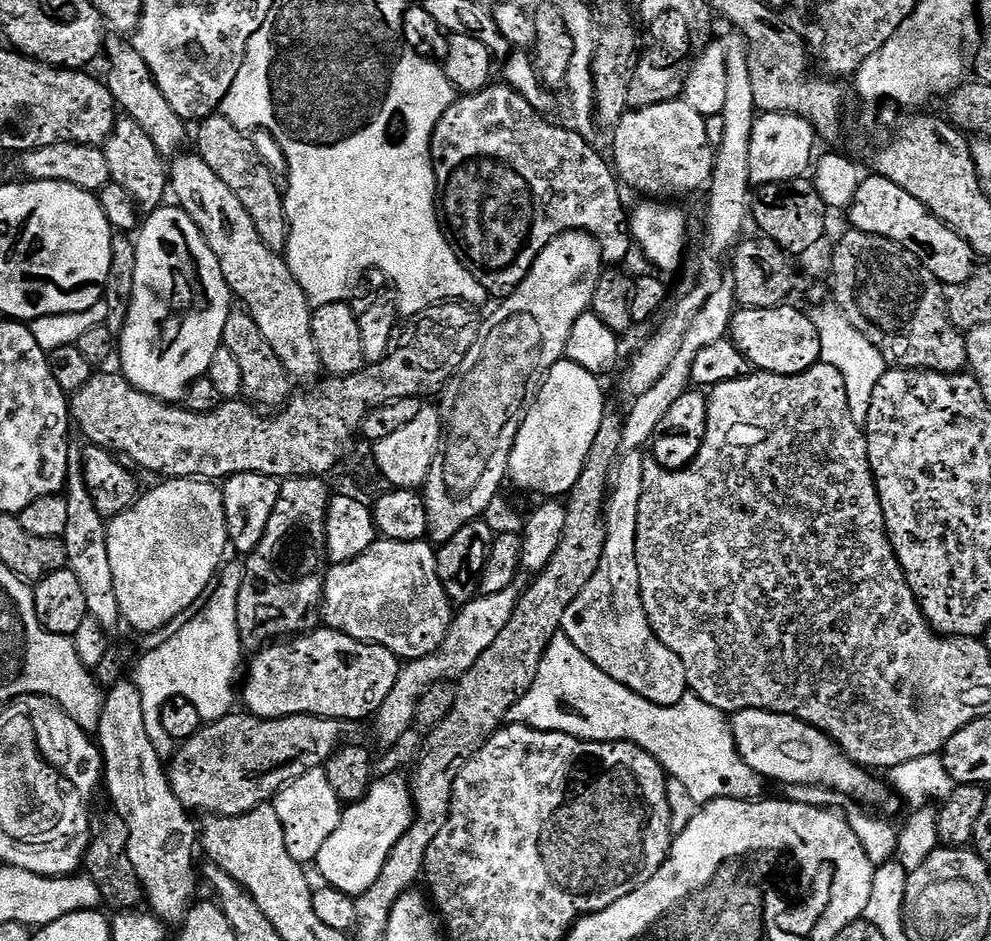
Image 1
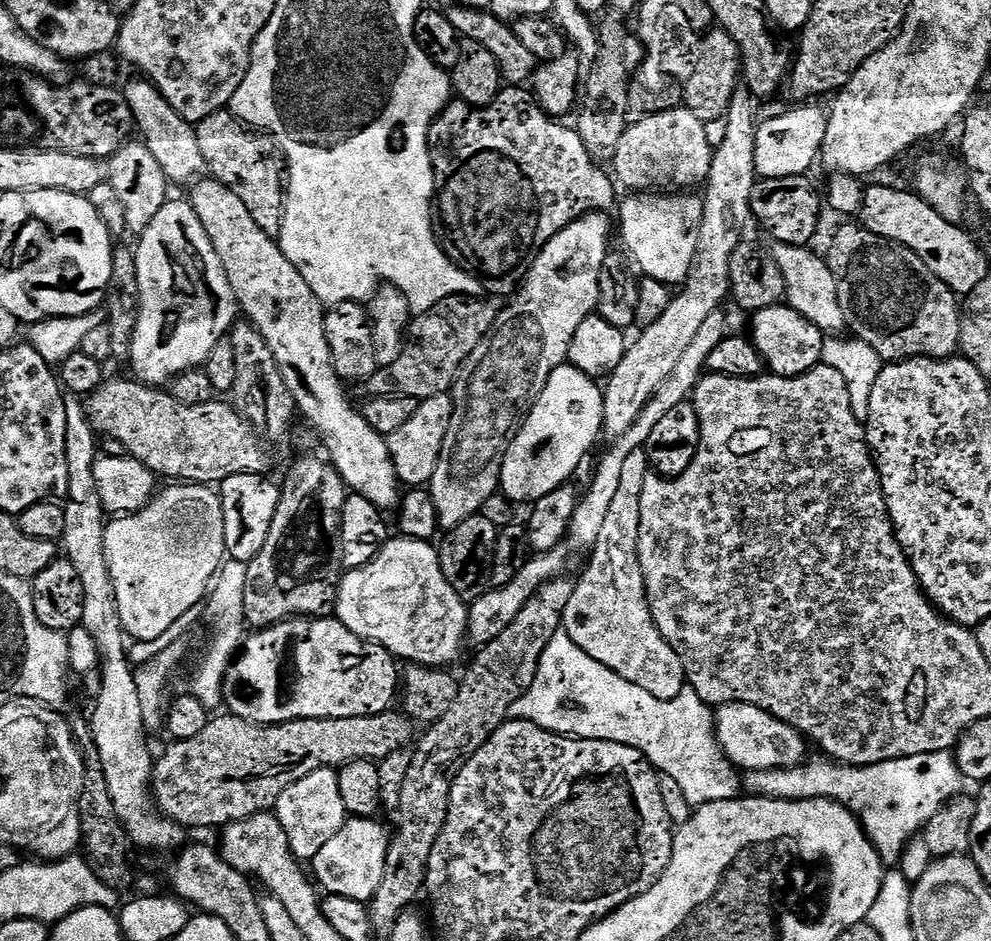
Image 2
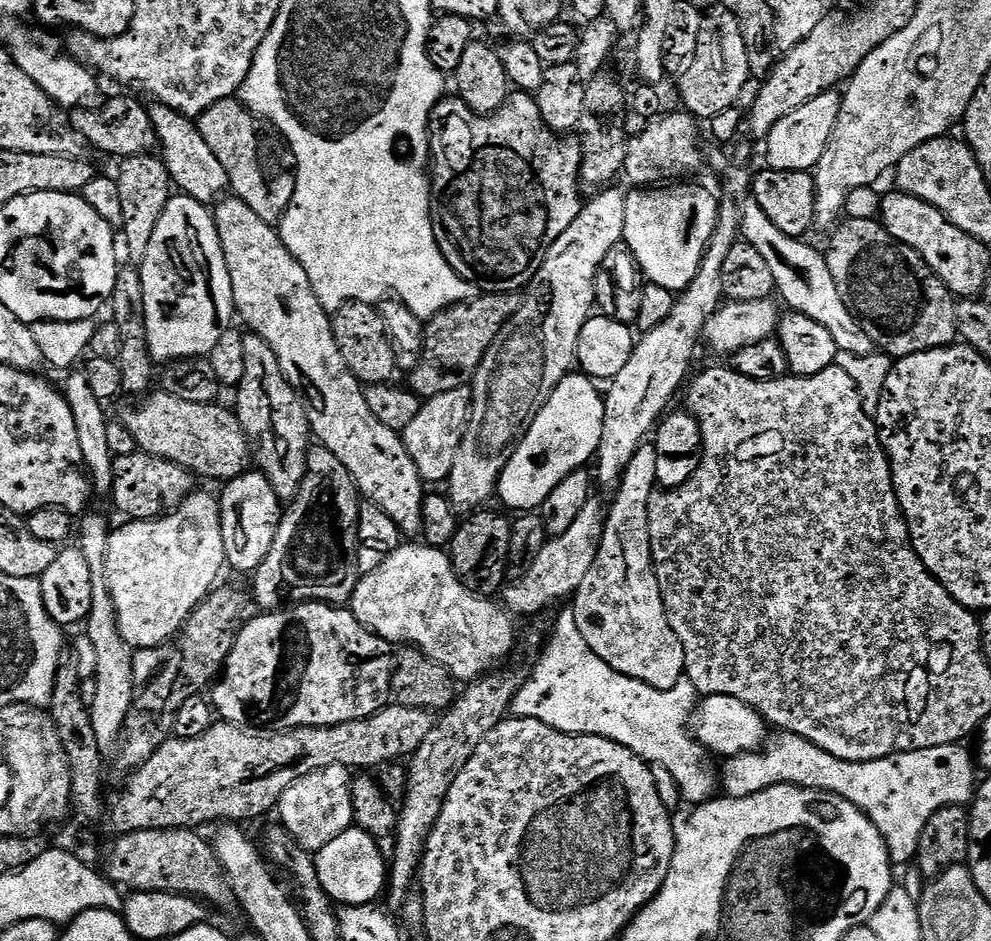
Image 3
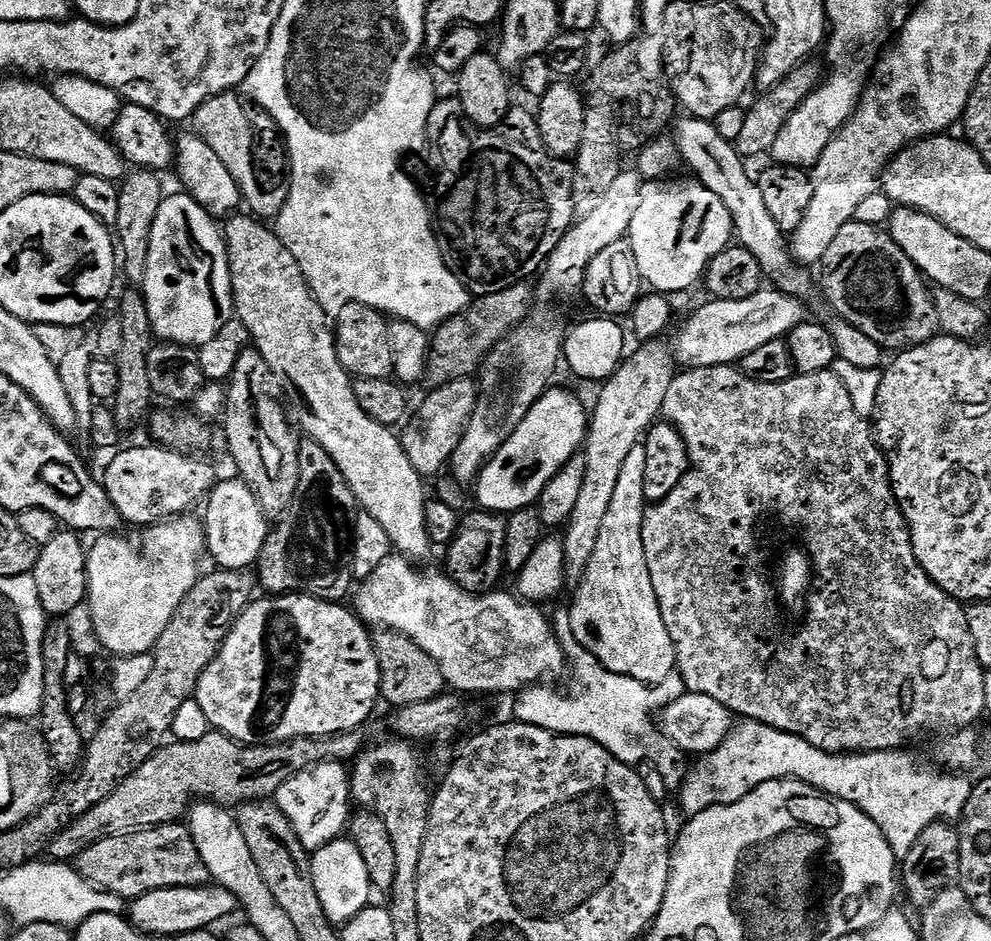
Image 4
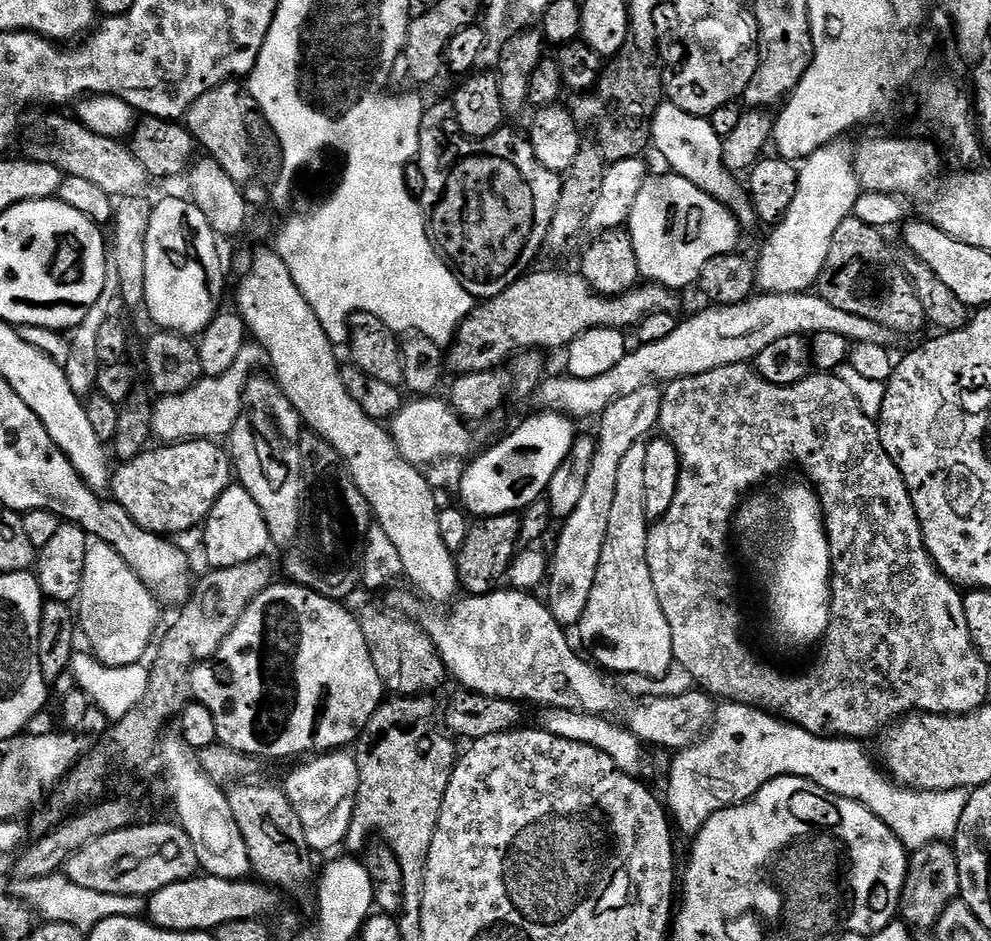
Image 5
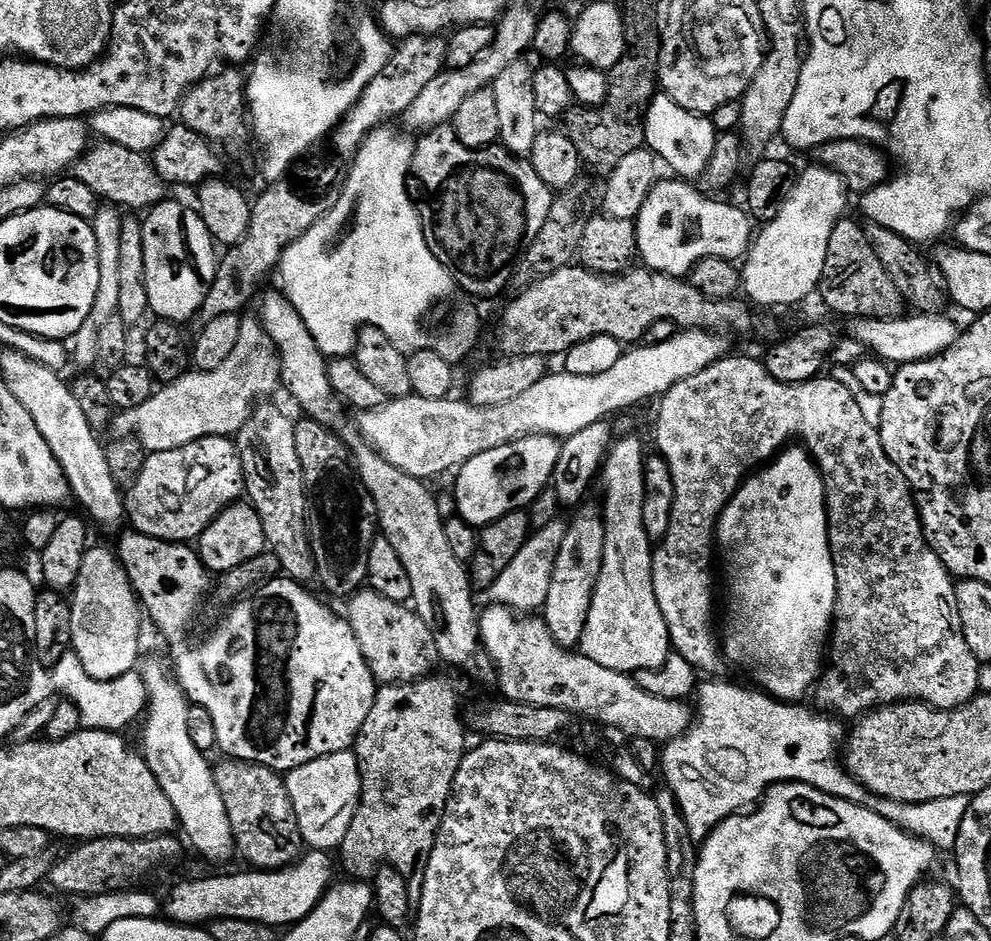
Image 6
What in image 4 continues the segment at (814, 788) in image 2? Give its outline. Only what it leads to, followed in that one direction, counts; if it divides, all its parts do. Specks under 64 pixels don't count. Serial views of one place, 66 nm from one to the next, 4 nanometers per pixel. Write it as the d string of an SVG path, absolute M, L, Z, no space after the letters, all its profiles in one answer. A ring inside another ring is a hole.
M744 720L743 722L737 723L735 725L734 731L727 740L724 741L722 746L718 746L718 750L709 752L707 754L701 755L700 760L692 768L692 773L688 776L688 781L684 784L684 789L680 792L680 804L682 807L688 811L688 814L695 814L706 810L707 808L712 808L715 804L733 804L739 800L744 800L746 794L750 794L758 786L762 786L766 782L771 780L801 780L806 782L810 786L814 786L819 792L825 792L828 796L833 796L839 800L845 800L850 802L858 810L862 810L862 814L866 814L873 820L873 822L878 826L878 830L882 830L882 834L886 838L886 842L890 846L890 850L896 855L897 861L903 862L906 858L906 854L910 854L910 846L914 846L914 842L918 842L918 834L922 834L924 830L931 824L938 824L941 822L956 822L963 817L964 807L966 802L970 802L970 794L974 787L973 781L967 775L957 774L951 770L941 770L939 767L931 768L928 764L919 764L912 756L907 756L907 751L904 750L893 750L890 752L853 752L851 754L841 754L838 752L823 752L818 750L814 746L810 746L810 742L806 742L802 738L798 738L794 734L789 732L780 732L776 728L771 728L765 724L760 724L756 720Z

